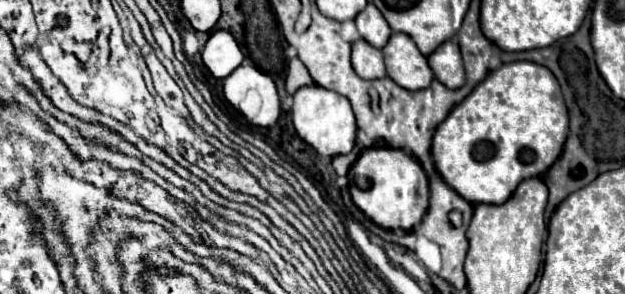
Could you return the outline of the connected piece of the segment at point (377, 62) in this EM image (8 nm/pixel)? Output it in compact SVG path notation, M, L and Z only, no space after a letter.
M359 39L353 43L353 53L351 53L351 63L355 73L361 79L381 79L385 77L385 63L383 63L383 53L369 45L365 39Z

